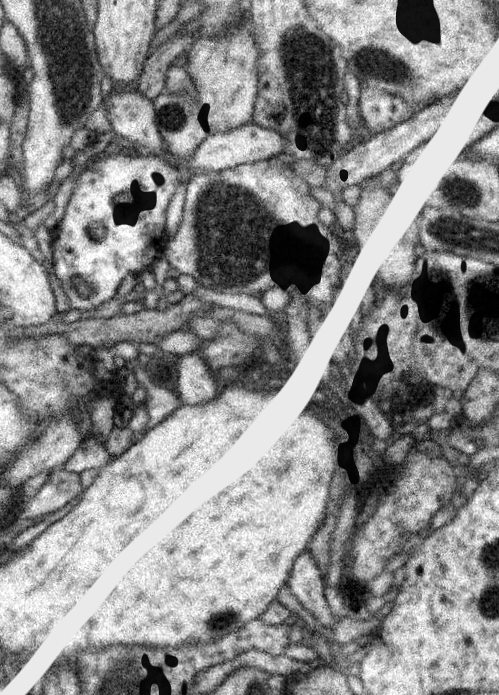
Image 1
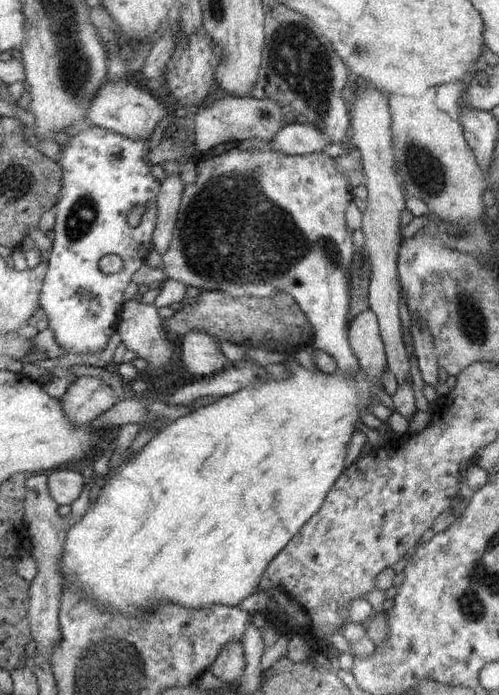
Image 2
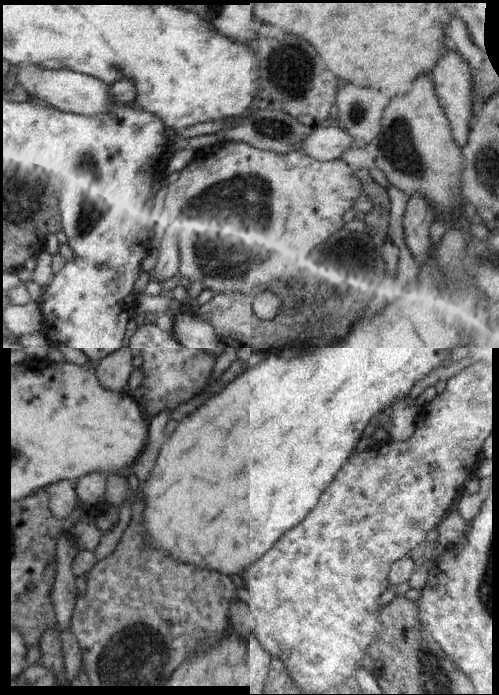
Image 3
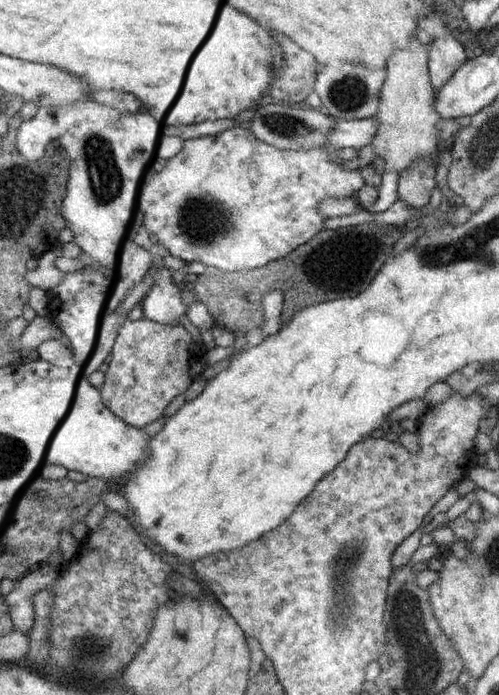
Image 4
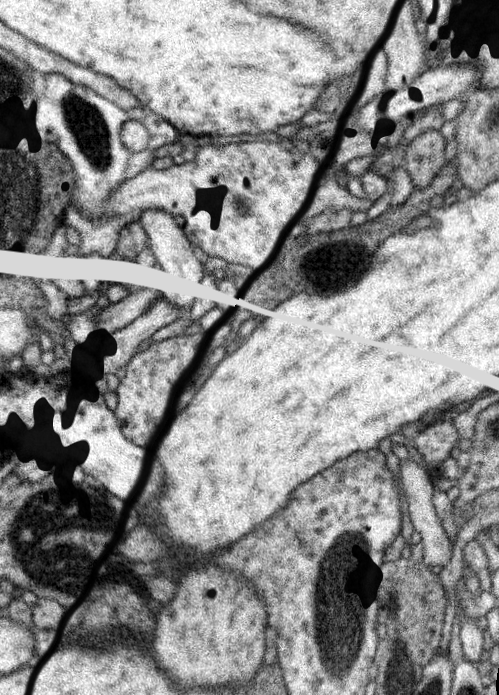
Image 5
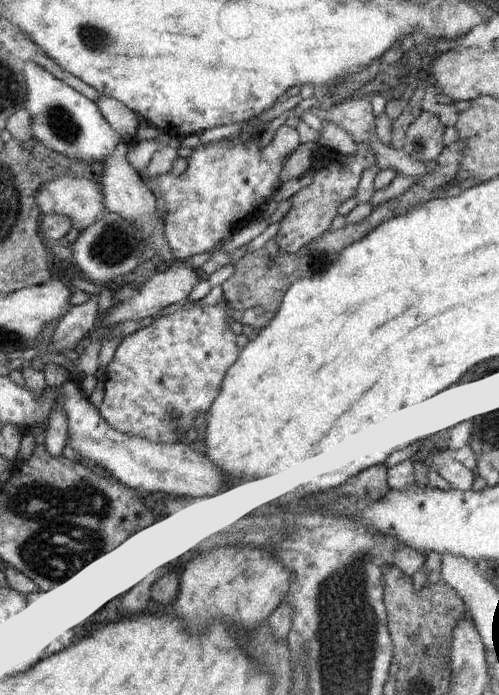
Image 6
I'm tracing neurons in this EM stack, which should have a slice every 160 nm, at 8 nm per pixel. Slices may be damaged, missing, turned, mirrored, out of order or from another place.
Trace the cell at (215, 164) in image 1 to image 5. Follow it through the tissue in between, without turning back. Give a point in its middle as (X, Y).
(438, 85)

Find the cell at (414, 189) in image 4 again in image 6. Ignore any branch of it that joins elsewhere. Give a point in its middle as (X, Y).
(424, 141)

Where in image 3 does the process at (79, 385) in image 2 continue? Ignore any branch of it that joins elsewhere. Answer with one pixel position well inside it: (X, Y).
(116, 372)

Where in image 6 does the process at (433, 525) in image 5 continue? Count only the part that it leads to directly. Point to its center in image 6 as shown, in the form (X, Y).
(487, 607)

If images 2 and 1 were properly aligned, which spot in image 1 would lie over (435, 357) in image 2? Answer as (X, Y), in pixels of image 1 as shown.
(442, 358)

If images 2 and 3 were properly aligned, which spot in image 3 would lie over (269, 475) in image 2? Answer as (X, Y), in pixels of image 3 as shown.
(256, 475)

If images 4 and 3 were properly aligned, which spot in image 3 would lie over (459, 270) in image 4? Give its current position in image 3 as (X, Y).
(457, 275)

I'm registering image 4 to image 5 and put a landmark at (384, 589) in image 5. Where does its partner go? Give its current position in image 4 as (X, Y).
(393, 588)

